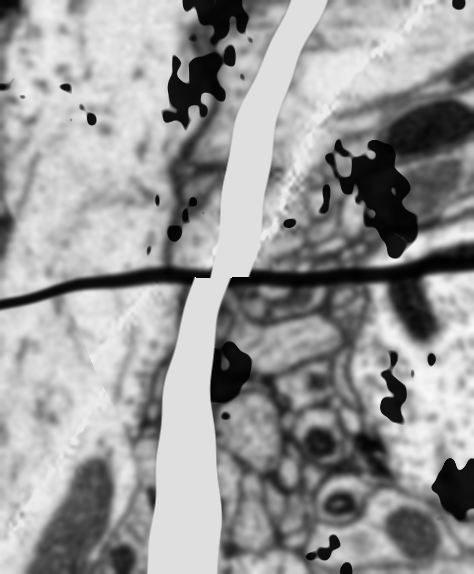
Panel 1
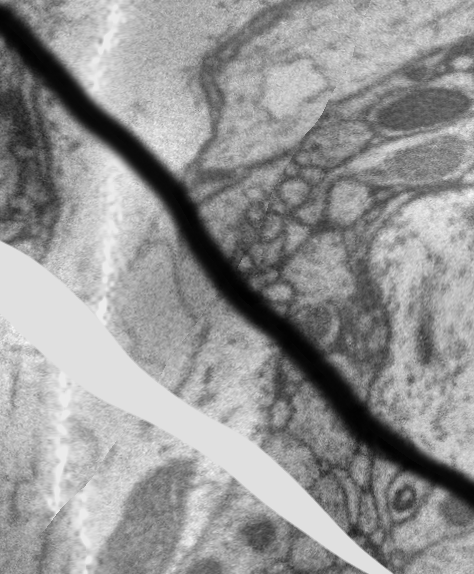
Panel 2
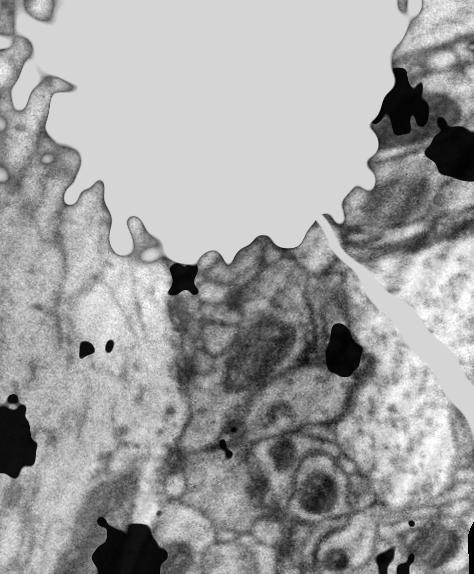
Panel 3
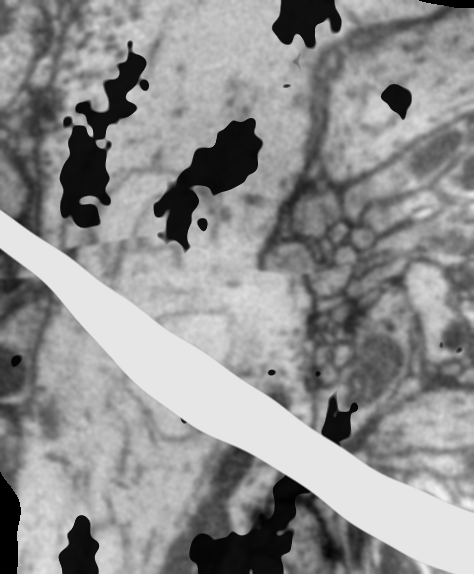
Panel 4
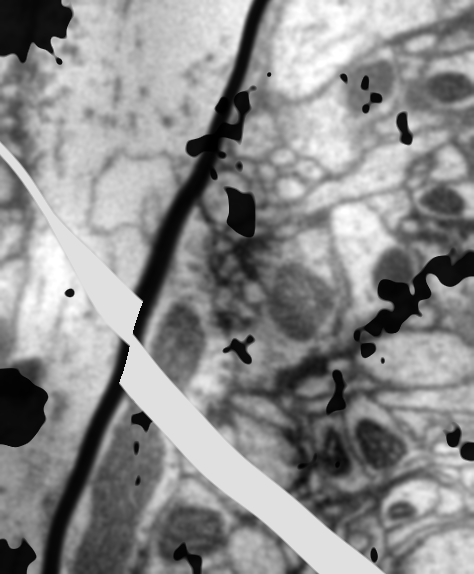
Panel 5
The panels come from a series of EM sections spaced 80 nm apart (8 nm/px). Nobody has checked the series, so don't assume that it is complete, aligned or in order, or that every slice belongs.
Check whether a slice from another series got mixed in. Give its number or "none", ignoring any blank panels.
none

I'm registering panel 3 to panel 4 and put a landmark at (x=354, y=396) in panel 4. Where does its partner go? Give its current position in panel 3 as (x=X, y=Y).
(x=236, y=375)

